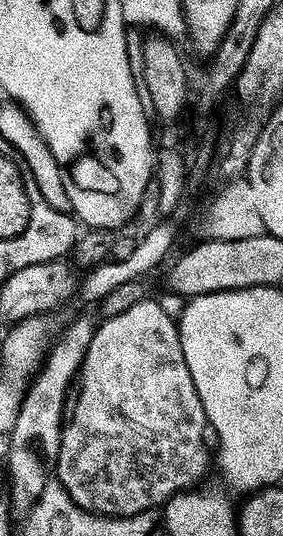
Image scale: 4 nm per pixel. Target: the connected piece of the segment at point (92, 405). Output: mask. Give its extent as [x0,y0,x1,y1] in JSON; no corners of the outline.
[55,296,211,516]

